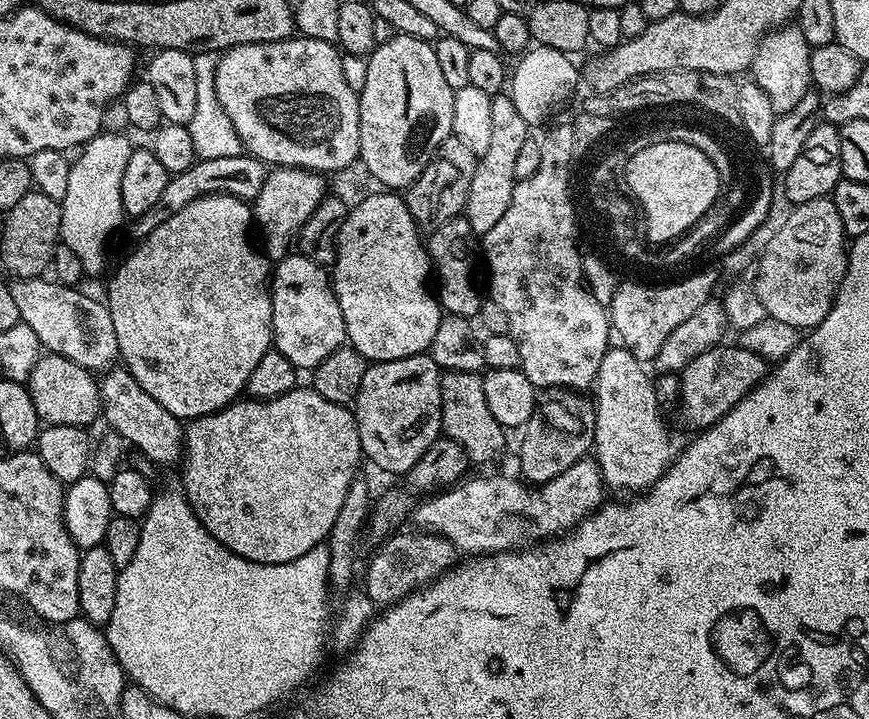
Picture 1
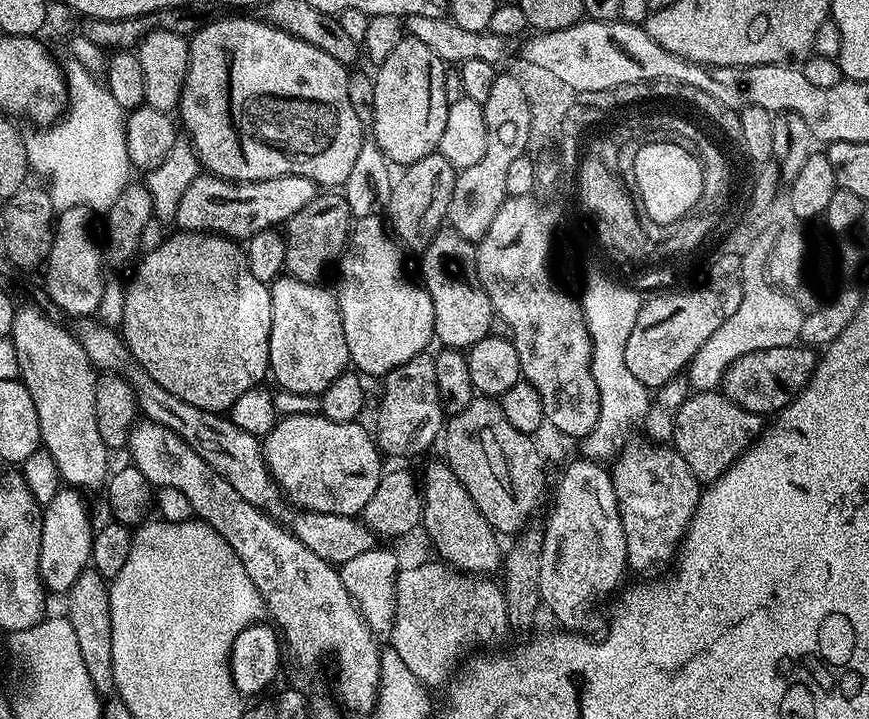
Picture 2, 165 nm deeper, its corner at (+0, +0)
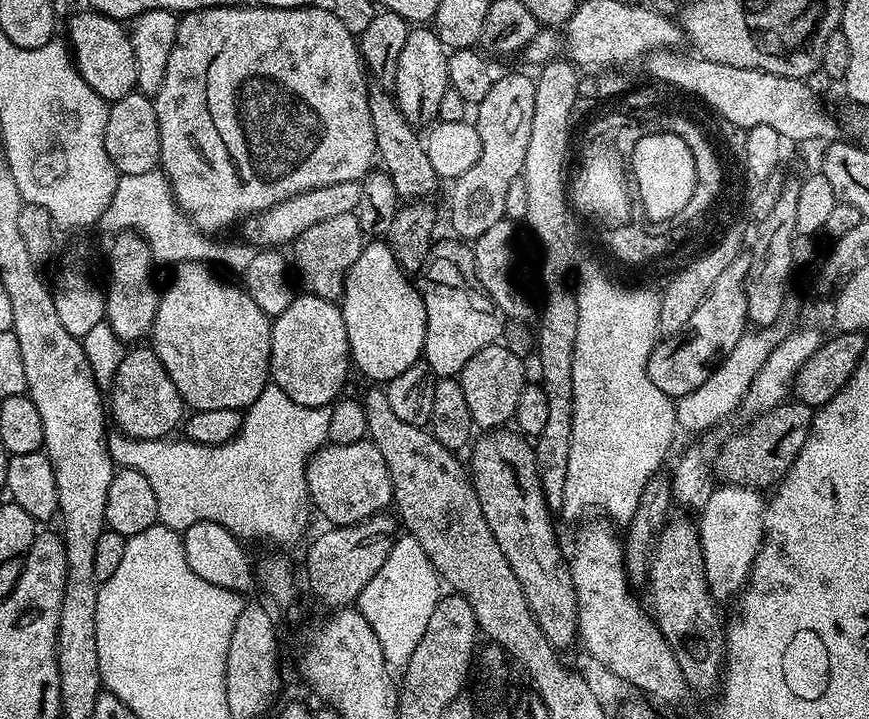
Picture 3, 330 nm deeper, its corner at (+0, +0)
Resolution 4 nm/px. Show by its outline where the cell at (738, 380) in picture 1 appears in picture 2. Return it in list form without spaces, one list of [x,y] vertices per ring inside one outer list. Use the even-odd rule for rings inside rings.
[[[800,342],[774,349],[754,350],[753,353],[742,354],[728,367],[722,381],[722,391],[728,399],[746,410],[757,414],[776,414],[808,385],[817,363],[817,349]]]

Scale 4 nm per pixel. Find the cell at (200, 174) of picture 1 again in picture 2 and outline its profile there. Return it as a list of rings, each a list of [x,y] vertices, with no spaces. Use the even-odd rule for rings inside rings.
[[[197,174],[194,182],[186,186],[186,194],[182,194],[175,219],[180,220],[179,227],[185,232],[214,232],[217,236],[227,236],[229,240],[247,242],[254,234],[287,225],[291,216],[298,214],[317,194],[318,185],[310,178],[301,176],[275,176],[258,182],[238,182],[211,174]]]

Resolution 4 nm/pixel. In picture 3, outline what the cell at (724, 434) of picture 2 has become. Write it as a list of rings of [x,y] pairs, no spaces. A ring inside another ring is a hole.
[[[785,402],[768,412],[759,413],[753,424],[736,432],[724,445],[719,445],[714,456],[714,472],[725,484],[741,484],[744,488],[771,489],[784,479],[794,466],[802,446],[812,429],[814,409],[808,404]]]

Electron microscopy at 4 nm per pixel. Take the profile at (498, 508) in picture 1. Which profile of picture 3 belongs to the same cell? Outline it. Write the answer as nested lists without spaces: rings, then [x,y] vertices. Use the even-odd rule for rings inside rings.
[[[592,519],[581,530],[576,553],[570,556],[579,643],[584,643],[583,651],[587,655],[599,658],[618,674],[653,691],[656,696],[664,698],[662,702],[674,702],[682,696],[684,688],[682,676],[674,664],[672,648],[657,628],[655,619],[650,618],[646,608],[644,613],[643,606],[632,593],[635,591],[628,583],[624,569],[624,545],[618,532],[616,536],[617,529],[607,519]]]

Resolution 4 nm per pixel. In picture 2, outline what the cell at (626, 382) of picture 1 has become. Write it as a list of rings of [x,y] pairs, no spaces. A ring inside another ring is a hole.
[[[644,438],[634,440],[625,443],[610,468],[622,530],[626,534],[628,567],[633,573],[648,572],[675,557],[702,491],[701,481],[675,448]]]

